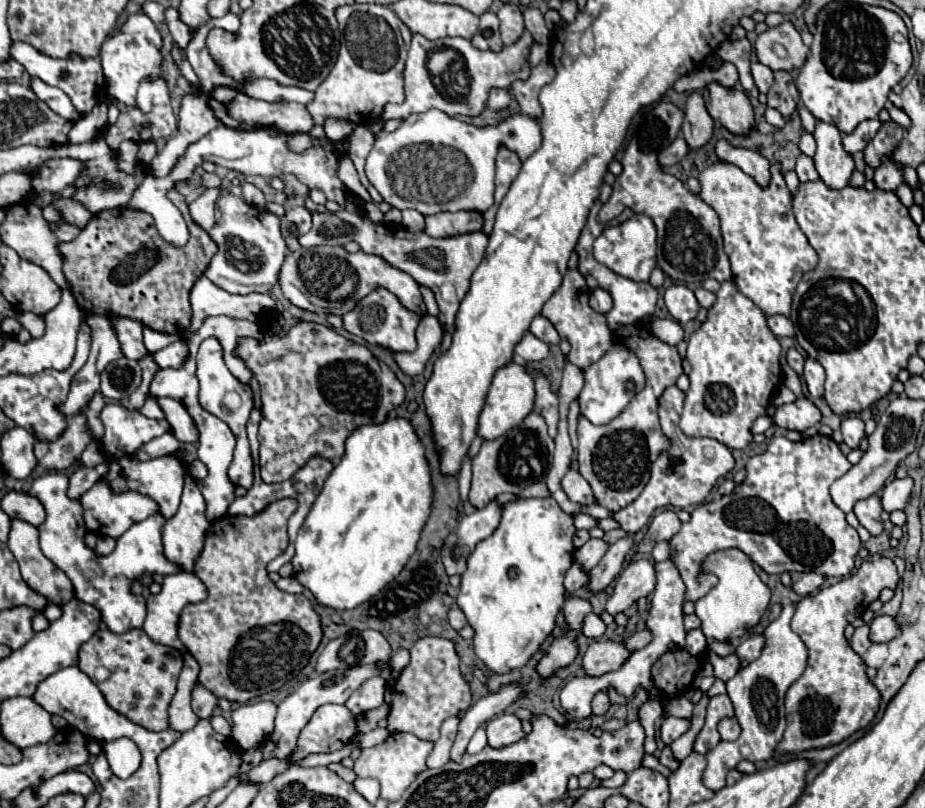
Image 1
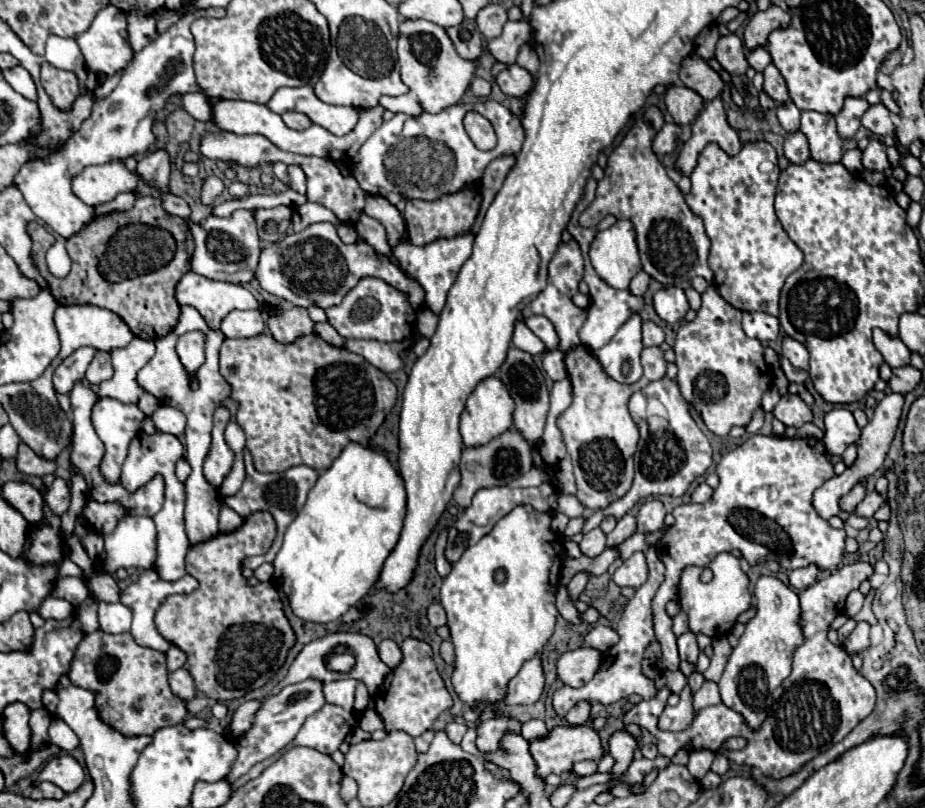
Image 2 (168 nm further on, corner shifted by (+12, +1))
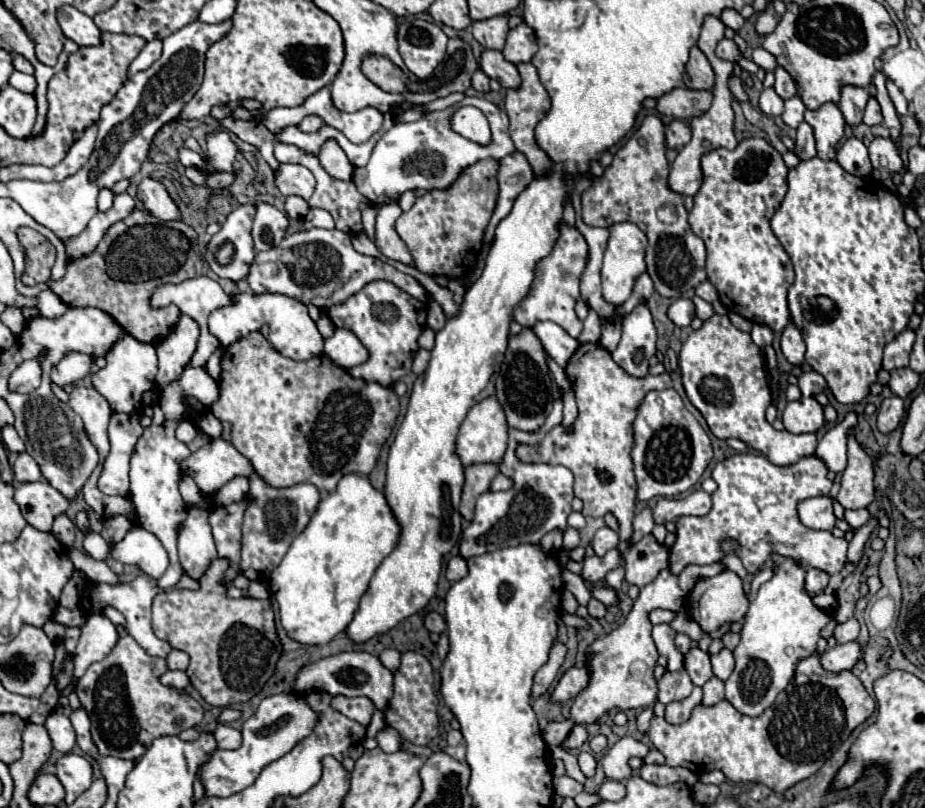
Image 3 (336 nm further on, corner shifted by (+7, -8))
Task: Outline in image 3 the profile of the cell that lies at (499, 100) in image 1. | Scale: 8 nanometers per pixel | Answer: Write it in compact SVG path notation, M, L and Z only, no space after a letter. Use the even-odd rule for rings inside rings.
M477 70L477 72L473 74L471 86L473 86L477 92L481 92L481 94L487 94L487 92L491 90L491 88L489 88L489 78L487 78L481 70Z

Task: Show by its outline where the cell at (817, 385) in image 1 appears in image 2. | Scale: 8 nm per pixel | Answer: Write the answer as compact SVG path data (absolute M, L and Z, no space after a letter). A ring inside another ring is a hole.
M784 335L784 339L782 339L782 355L788 357L788 361L794 367L808 369L808 349L800 341L796 341L788 335Z

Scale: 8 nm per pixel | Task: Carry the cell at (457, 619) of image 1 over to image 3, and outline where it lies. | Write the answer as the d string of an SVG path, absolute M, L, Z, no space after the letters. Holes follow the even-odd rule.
M429 612L429 614L425 616L425 628L427 628L429 632L443 634L443 632L447 630L447 624L445 624L445 620L443 620L441 614L437 614L437 612Z

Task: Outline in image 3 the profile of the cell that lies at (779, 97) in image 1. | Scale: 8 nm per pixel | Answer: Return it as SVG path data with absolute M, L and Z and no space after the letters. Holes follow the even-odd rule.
M781 66L775 70L775 86L773 88L775 88L777 96L783 98L783 100L789 100L789 98L793 98L797 94L793 78Z

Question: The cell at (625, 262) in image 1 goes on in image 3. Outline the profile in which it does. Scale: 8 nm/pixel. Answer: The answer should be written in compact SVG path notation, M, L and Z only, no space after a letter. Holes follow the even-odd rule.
M621 222L613 224L609 228L609 244L605 248L605 258L603 258L603 268L601 268L601 280L603 280L603 298L607 302L613 302L615 306L621 306L629 296L635 286L635 280L645 272L645 244L647 238L645 234L631 222Z

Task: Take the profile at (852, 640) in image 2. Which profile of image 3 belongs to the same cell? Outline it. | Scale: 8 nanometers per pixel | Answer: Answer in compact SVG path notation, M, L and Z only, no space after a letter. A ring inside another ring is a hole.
M857 640L847 644L837 644L833 650L821 654L821 666L829 672L851 670L863 658L863 648Z

